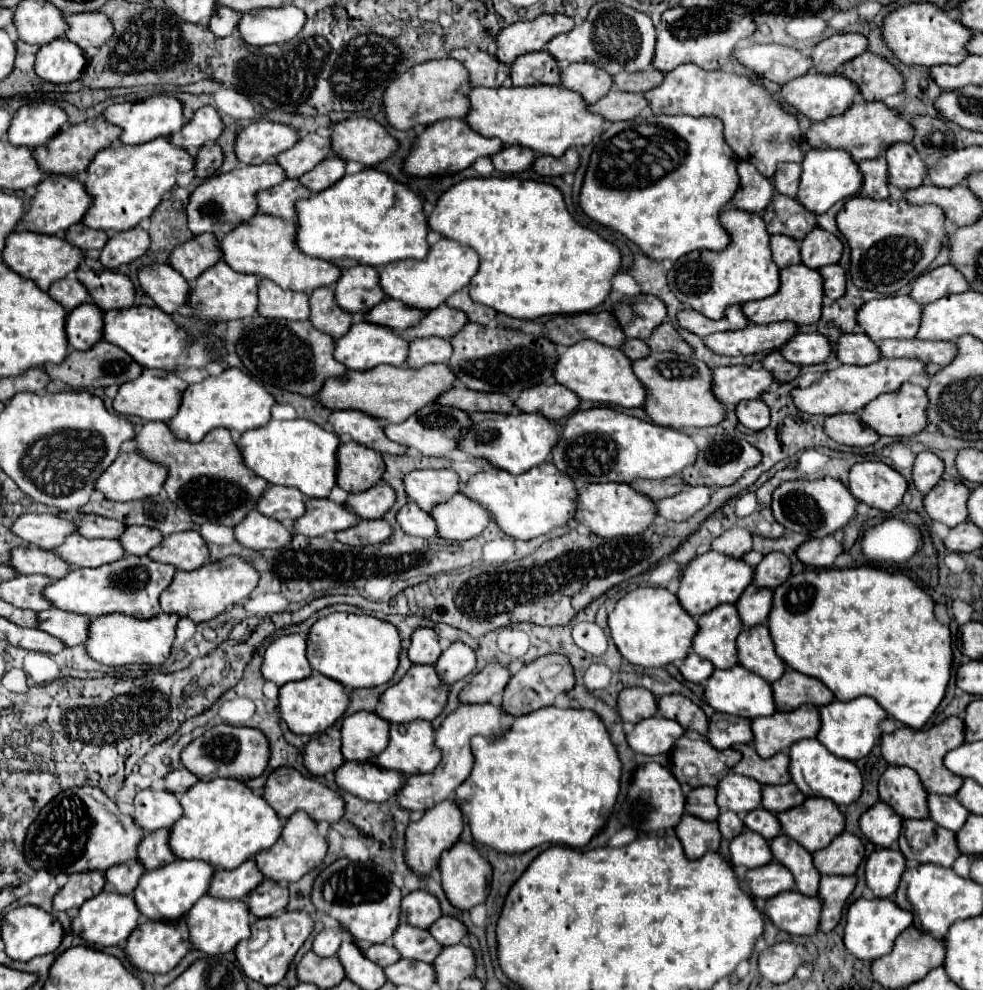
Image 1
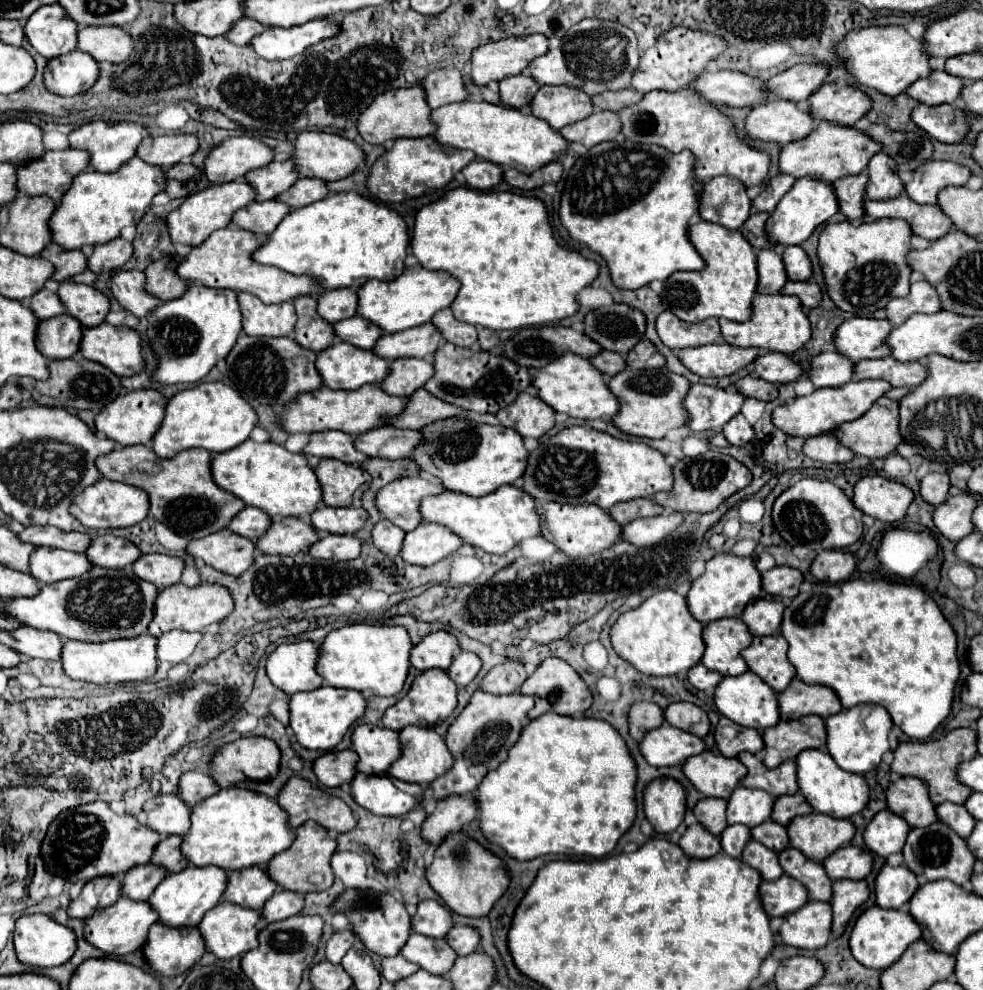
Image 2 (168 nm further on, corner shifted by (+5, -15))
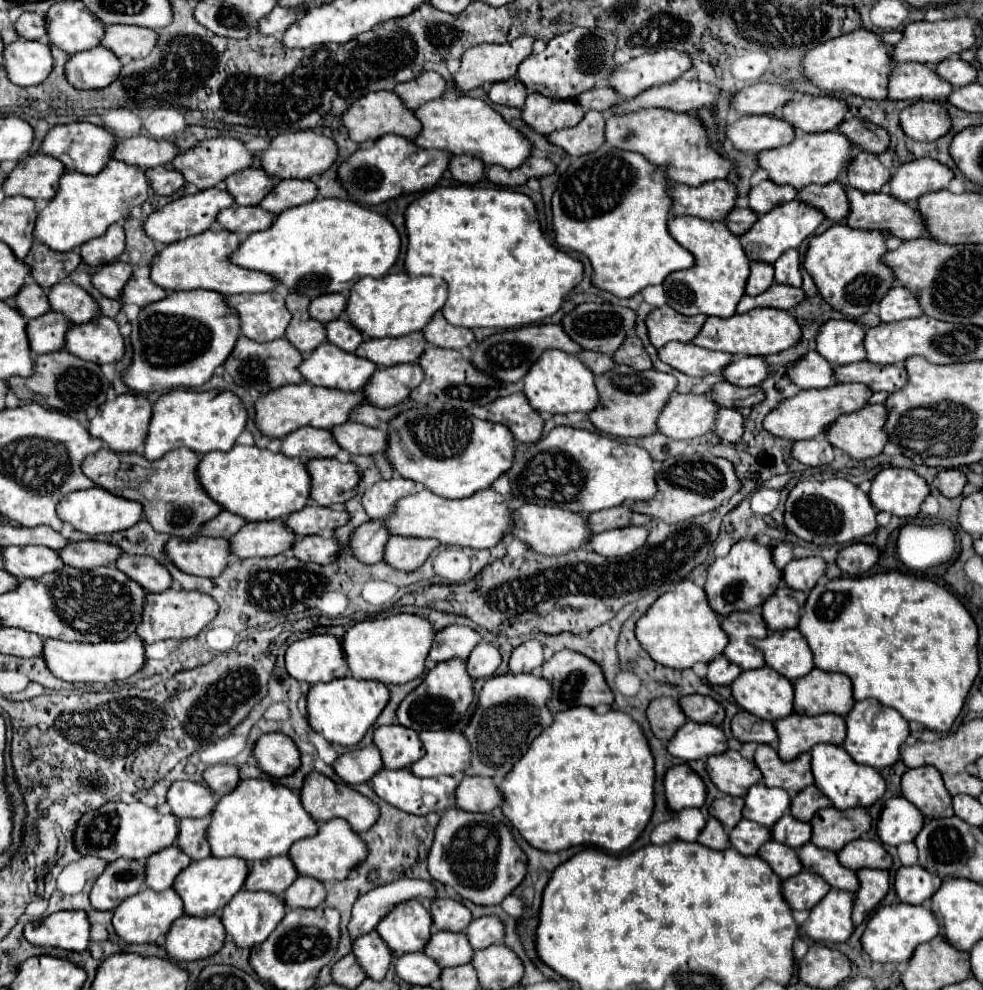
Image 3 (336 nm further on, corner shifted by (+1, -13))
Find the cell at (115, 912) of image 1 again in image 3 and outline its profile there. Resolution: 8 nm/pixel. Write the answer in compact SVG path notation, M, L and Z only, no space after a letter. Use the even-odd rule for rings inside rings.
M145 888L129 898L125 898L115 910L113 910L113 928L115 934L125 942L125 944L151 944L157 942L159 936L165 936L169 932L169 926L173 920L183 916L183 902L175 894L173 888L163 890L161 894Z

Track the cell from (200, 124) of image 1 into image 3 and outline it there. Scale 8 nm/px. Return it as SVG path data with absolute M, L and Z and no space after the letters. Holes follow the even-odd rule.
M133 136L121 140L117 150L113 150L115 160L137 164L145 170L161 164L169 164L179 154L177 144L169 140L155 140L151 136Z

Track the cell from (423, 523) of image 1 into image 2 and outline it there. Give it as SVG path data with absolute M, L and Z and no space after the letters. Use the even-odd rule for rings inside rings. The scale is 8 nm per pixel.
M379 520L371 530L371 538L373 538L373 544L381 552L385 552L385 556L395 558L401 552L405 532L395 524L391 524L389 520Z

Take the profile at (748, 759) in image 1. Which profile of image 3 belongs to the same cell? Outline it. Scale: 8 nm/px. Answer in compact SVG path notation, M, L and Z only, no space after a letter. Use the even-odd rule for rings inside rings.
M761 744L755 750L755 764L763 772L763 784L765 786L777 786L787 790L789 794L795 794L809 784L813 784L811 766L809 766L809 754L799 754L791 762L781 762L775 748Z

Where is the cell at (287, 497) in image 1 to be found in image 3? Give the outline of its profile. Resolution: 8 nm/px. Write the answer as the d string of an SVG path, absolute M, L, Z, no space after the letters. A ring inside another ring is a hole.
M227 510L221 512L217 518L209 520L205 524L205 528L201 528L203 536L221 536L221 538L233 538L233 534L237 534L243 526L245 526L245 518L241 518L239 514L229 514Z

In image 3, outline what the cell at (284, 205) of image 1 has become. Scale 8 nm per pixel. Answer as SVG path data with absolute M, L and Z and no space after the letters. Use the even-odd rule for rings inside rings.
M231 206L227 210L221 210L221 214L217 216L217 222L223 228L245 238L253 232L267 230L275 222L275 218L277 214L271 214L261 206Z

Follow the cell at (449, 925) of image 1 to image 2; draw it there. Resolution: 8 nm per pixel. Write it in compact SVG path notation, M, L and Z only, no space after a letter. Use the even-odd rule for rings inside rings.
M453 926L451 932L447 934L447 942L453 946L453 950L459 956L467 956L477 950L481 942L481 934L477 928L471 926Z

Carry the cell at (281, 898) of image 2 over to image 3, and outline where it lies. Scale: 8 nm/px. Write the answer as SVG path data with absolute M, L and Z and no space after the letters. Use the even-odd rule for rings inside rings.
M299 876L283 896L287 908L317 908L325 900L325 886L319 880Z

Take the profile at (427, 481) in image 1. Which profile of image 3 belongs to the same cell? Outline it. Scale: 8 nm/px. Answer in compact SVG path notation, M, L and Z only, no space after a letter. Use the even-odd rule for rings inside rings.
M393 476L391 480L379 480L363 494L363 508L373 520L383 520L395 512L397 500L413 494L415 482L403 476Z

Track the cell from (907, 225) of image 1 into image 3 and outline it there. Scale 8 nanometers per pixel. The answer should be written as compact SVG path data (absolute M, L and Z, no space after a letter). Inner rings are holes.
M835 224L827 228L823 234L813 236L813 240L809 242L809 250L805 256L805 270L813 276L825 302L831 304L835 310L843 312L847 318L859 318L869 310L875 312L881 298L893 288L893 282L895 282L893 270L883 262L883 256L889 252L885 244L887 238L889 236L881 230L855 230L855 228L849 228L847 224Z

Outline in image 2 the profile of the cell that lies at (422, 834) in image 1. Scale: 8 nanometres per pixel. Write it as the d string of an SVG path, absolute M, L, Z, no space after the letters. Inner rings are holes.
M447 796L439 800L435 812L423 824L423 838L431 844L439 844L449 832L457 832L465 822L477 818L475 796Z

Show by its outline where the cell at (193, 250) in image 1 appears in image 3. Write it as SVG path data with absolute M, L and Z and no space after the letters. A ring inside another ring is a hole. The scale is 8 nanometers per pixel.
M141 266L133 272L131 280L127 282L125 290L123 290L123 296L121 296L121 302L129 302L129 304L137 304L137 306L147 306L147 304L153 304L161 298L167 296L167 292L153 284L151 278L151 266Z

